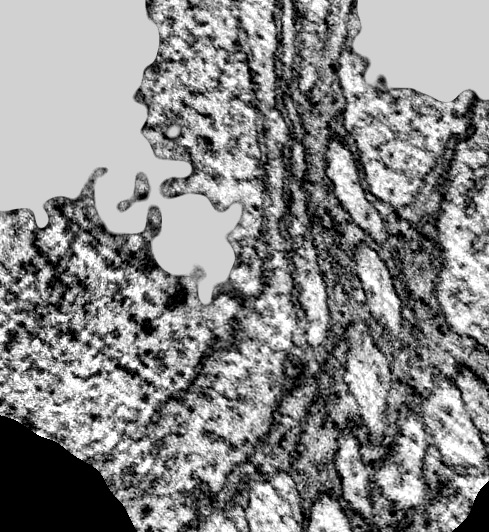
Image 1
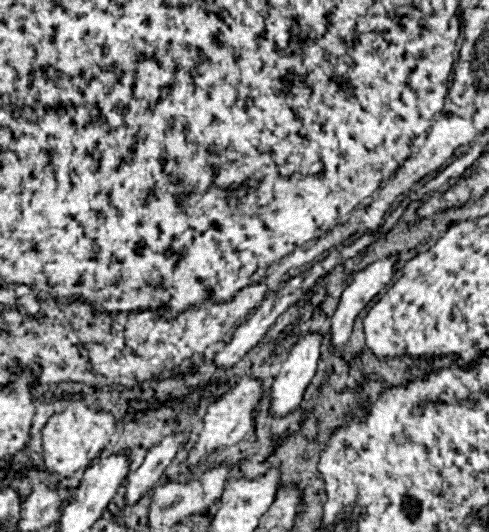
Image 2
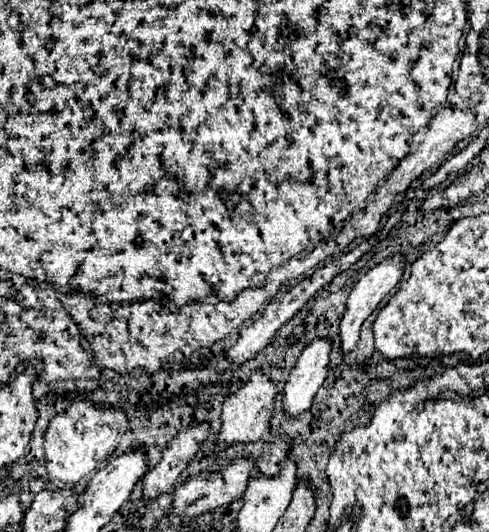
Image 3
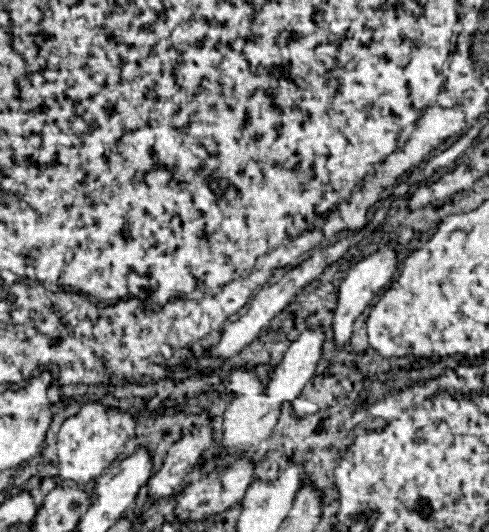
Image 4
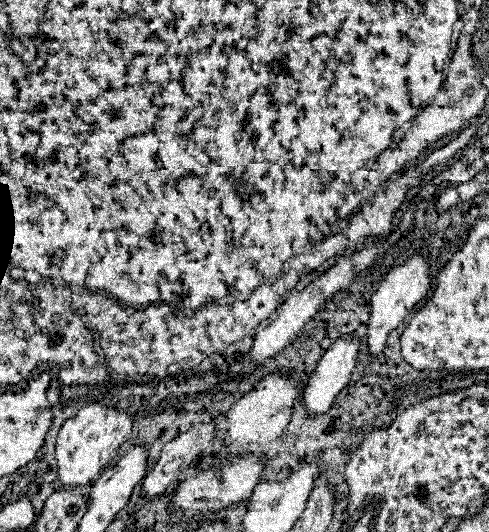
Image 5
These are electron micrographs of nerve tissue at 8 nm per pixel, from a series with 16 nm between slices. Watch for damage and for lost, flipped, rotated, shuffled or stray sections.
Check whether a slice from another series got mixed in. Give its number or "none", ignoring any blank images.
none

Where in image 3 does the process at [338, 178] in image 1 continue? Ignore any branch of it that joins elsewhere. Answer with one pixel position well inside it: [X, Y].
[373, 288]

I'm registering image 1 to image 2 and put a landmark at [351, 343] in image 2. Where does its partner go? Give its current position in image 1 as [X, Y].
[386, 218]

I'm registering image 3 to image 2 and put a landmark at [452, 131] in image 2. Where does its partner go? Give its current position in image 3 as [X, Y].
[454, 124]

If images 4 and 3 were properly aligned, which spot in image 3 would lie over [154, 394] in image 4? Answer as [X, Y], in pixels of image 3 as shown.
[150, 386]

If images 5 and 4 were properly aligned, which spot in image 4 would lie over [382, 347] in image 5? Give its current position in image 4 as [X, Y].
[349, 334]

